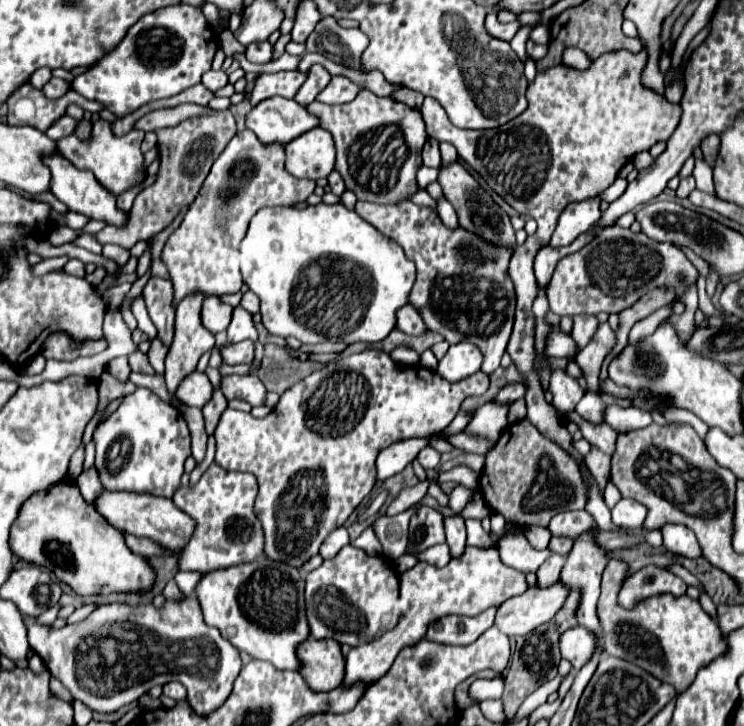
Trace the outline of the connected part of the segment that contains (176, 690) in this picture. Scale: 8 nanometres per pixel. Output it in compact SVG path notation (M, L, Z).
M171 681L171 683L163 685L163 693L165 693L167 697L173 697L175 701L185 699L185 687L183 687L179 681Z

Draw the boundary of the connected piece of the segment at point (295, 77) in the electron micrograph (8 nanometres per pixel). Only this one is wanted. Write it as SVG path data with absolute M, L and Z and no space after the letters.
M279 71L279 73L265 73L255 81L255 87L251 91L251 103L257 105L259 101L267 97L293 97L301 83L305 83L305 73L303 71Z

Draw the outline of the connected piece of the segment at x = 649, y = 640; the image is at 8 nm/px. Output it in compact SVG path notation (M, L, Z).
M609 559L601 577L601 597L597 603L605 653L649 671L653 677L671 683L677 691L685 691L701 667L727 651L727 641L699 601L689 595L681 595L681 599L655 595L653 599L645 599L645 603L637 603L633 611L625 611L625 607L617 603L617 591L621 591L625 579L625 561Z

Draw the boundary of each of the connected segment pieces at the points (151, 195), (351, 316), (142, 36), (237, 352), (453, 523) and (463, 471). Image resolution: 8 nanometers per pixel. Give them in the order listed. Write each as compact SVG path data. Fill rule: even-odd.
M215 111L213 115L207 117L193 117L187 119L175 127L169 129L159 129L159 157L161 157L161 167L159 167L159 177L153 185L145 187L137 197L131 207L129 223L125 229L117 227L103 227L95 239L105 245L105 243L115 243L125 249L131 249L137 241L149 241L153 235L161 233L171 221L177 217L181 207L189 207L193 199L197 197L197 191L201 189L201 183L209 175L209 169L213 161L219 157L219 153L225 149L229 139L237 133L235 119L231 111Z
M319 203L303 209L265 207L251 219L239 253L243 281L261 299L263 325L273 335L297 337L305 345L323 341L377 343L385 339L395 327L395 311L409 301L409 291L415 281L415 263L405 257L403 249L343 203Z
M171 5L143 15L133 23L119 45L105 51L99 63L77 75L71 87L89 101L99 101L119 119L151 101L175 97L197 85L201 75L211 69L217 49L219 41L201 9L193 5Z
M241 341L237 345L223 345L221 347L221 359L227 365L251 363L253 361L253 343L251 341Z
M459 515L445 517L445 533L447 533L447 545L451 549L451 555L457 557L465 549L465 523Z
M457 465L449 471L443 471L439 473L439 479L437 484L440 486L443 481L455 481L463 487L469 487L469 489L477 489L477 479L479 479L479 473L473 471L469 465Z

